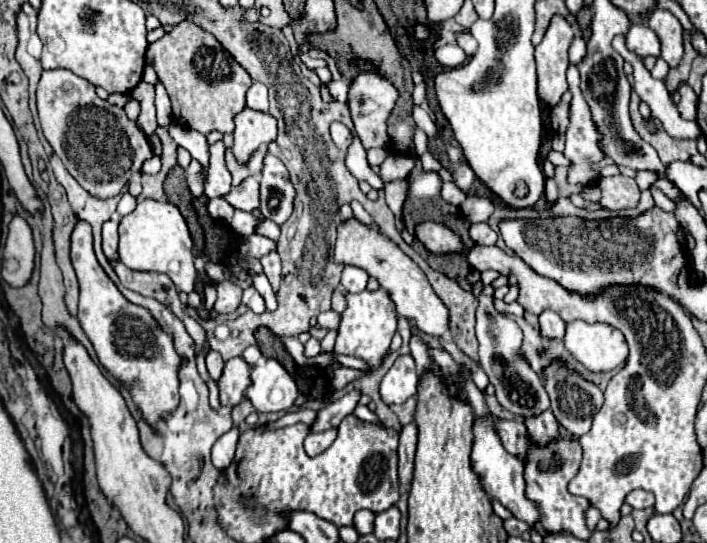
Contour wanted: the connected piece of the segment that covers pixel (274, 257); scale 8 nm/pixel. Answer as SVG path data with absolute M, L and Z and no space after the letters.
M269 252L269 254L261 256L259 262L263 266L265 276L269 278L271 286L273 286L273 292L277 294L279 286L281 286L281 260L279 260L279 254L277 252Z

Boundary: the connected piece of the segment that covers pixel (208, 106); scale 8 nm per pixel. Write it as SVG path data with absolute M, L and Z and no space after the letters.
M183 20L161 40L149 44L147 64L155 68L165 86L177 124L201 134L209 134L211 130L233 132L233 116L245 108L245 92L253 80L211 32L191 20Z

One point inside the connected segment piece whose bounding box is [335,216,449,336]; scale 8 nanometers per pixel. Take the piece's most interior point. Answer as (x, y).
(363, 245)

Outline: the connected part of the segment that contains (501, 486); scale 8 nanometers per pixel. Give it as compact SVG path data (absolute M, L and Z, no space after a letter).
M477 418L475 426L473 426L473 434L475 434L475 446L471 452L473 468L481 476L481 484L489 492L489 496L493 500L499 500L515 518L527 522L529 526L539 522L541 520L539 506L525 496L525 480L523 480L523 472L521 472L521 462L517 456L511 456L509 452L505 452L505 448L501 446L501 440L497 438L497 434L491 426L491 418L487 418L487 420Z

